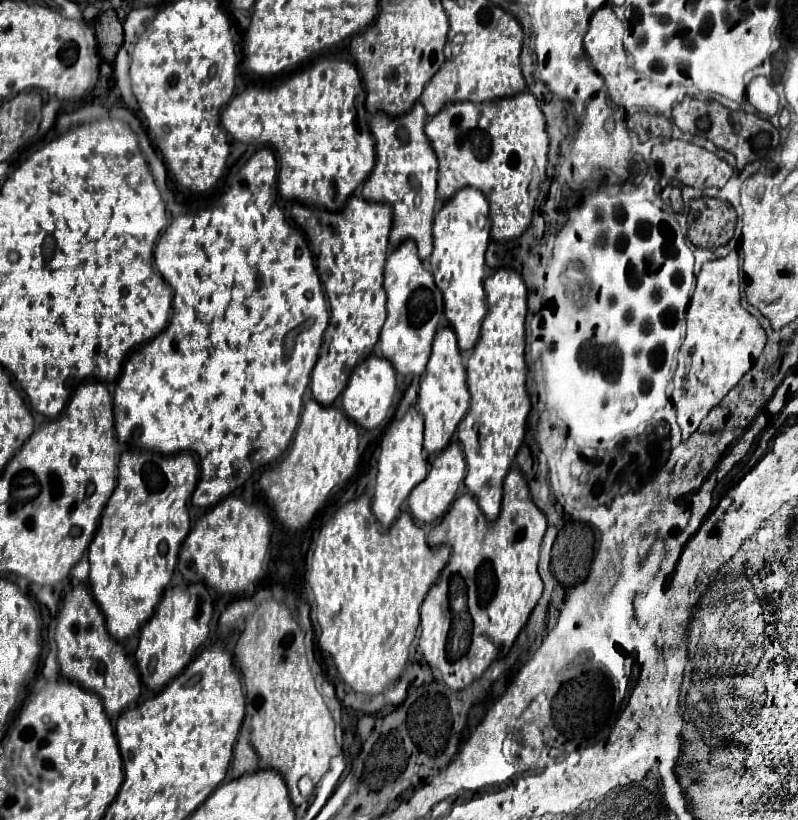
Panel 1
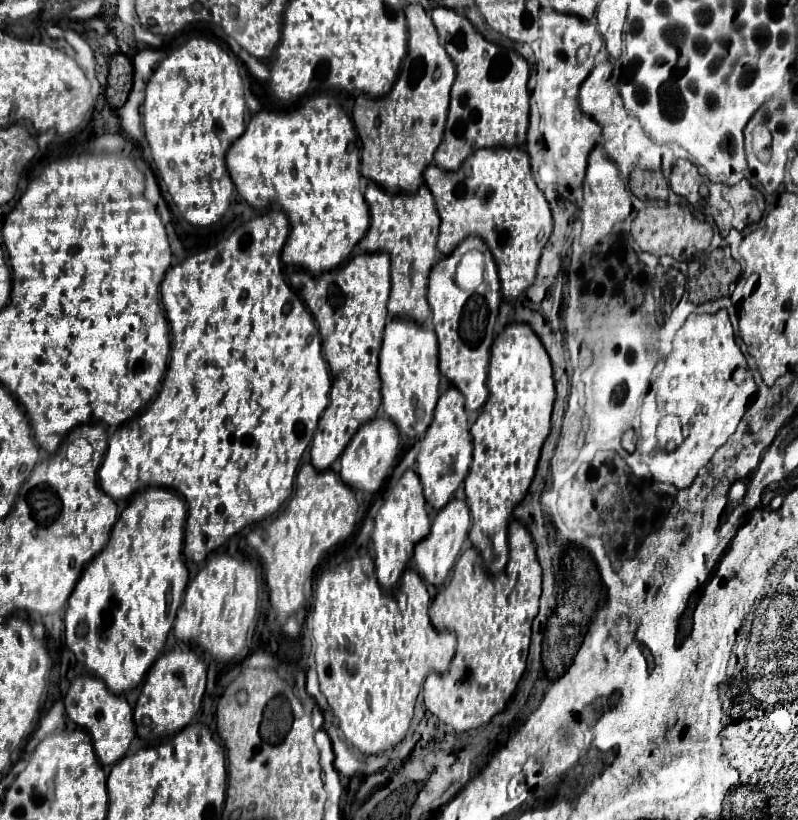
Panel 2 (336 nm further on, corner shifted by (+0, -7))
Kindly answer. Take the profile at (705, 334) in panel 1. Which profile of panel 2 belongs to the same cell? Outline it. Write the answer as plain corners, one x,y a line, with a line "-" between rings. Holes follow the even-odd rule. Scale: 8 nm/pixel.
723,309
717,315
689,315
685,325
677,331
673,339
673,351
667,357
665,369
643,399
641,461
649,467
653,479
657,483
675,485
677,489
687,489
695,481
699,469
705,467
715,451
725,445
727,439
735,433
741,417
753,405
753,395
755,381
747,367
745,355
737,347
727,311
-
669,419
675,419
675,425
663,425

